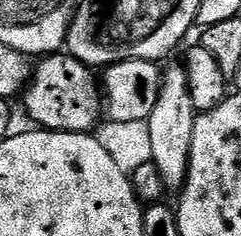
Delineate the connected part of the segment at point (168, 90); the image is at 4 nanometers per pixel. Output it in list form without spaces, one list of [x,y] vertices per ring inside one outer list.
[[[176,66],[163,73],[160,82],[160,93],[154,110],[147,121],[151,137],[151,164],[158,166],[158,174],[162,174],[165,189],[183,189],[188,180],[188,163],[190,162],[190,142],[194,138],[194,122],[198,113],[190,98],[188,74],[183,67]]]

